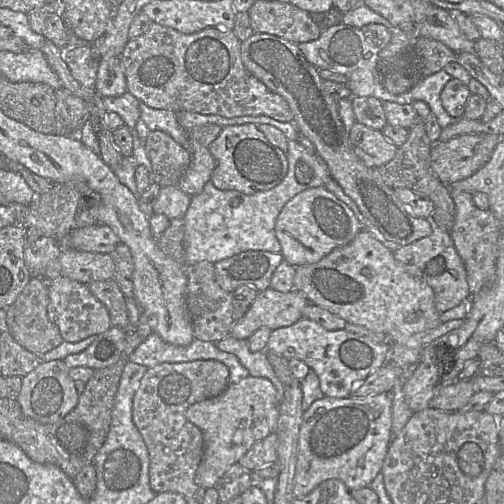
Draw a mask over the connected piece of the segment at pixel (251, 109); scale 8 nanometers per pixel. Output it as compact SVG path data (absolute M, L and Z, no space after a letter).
M152 23L146 32L128 41L121 55L127 91L154 109L226 118L263 115L279 122L293 123L286 100L270 91L245 68L240 46L241 41L230 29L207 27L183 34Z

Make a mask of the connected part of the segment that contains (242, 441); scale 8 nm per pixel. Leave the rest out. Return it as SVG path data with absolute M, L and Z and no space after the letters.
M247 376L238 383L230 383L219 396L191 405L186 418L204 434L205 449L202 462L196 474L195 482L204 489L216 486L218 480L259 441L275 433L281 401L272 382L267 378Z

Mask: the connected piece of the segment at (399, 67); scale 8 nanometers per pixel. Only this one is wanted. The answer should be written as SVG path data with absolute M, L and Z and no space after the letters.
M419 36L404 55L382 62L379 58L379 78L388 92L399 95L455 61L456 55L442 42Z

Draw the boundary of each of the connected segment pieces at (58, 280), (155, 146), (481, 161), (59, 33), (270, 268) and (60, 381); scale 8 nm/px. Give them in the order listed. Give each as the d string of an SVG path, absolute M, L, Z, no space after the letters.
M60 276L49 279L49 299L47 305L47 314L52 323L54 323L64 341L75 343L84 340L90 336L99 335L112 327L110 315L107 308L92 294L88 285L74 281L66 276Z
M150 131L145 149L153 170L153 183L161 187L177 186L191 163L189 151L162 131Z
M478 133L437 142L431 148L430 167L445 185L466 179L490 160L500 138L495 134Z
M51 5L31 10L28 14L31 28L46 40L63 49L71 42L71 31L63 16Z
M245 251L215 263L215 279L229 293L241 285L252 286L261 292L270 288L273 272L283 261L281 253Z
M63 360L42 361L22 377L21 390L16 398L22 412L42 424L53 424L71 412L76 407L80 394L68 371L69 367Z

